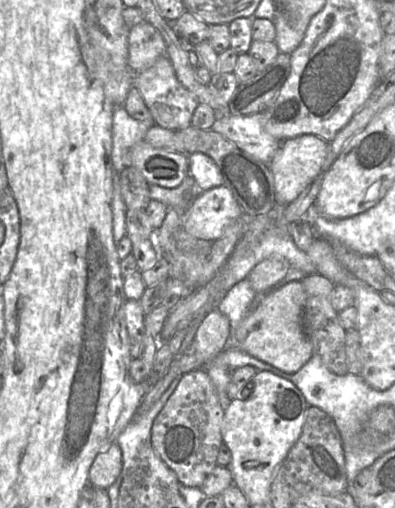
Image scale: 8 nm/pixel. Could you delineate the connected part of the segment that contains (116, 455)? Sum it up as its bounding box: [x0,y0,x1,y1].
[89,442,122,490]

